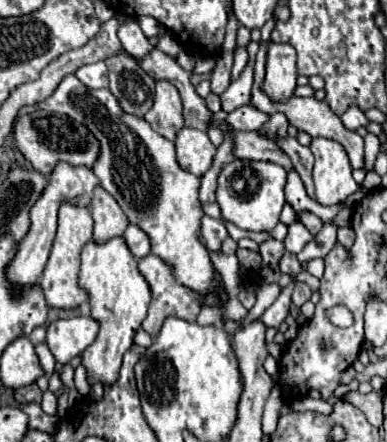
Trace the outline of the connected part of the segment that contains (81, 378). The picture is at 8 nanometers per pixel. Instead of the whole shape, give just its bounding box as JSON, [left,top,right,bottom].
[74,364,91,396]

